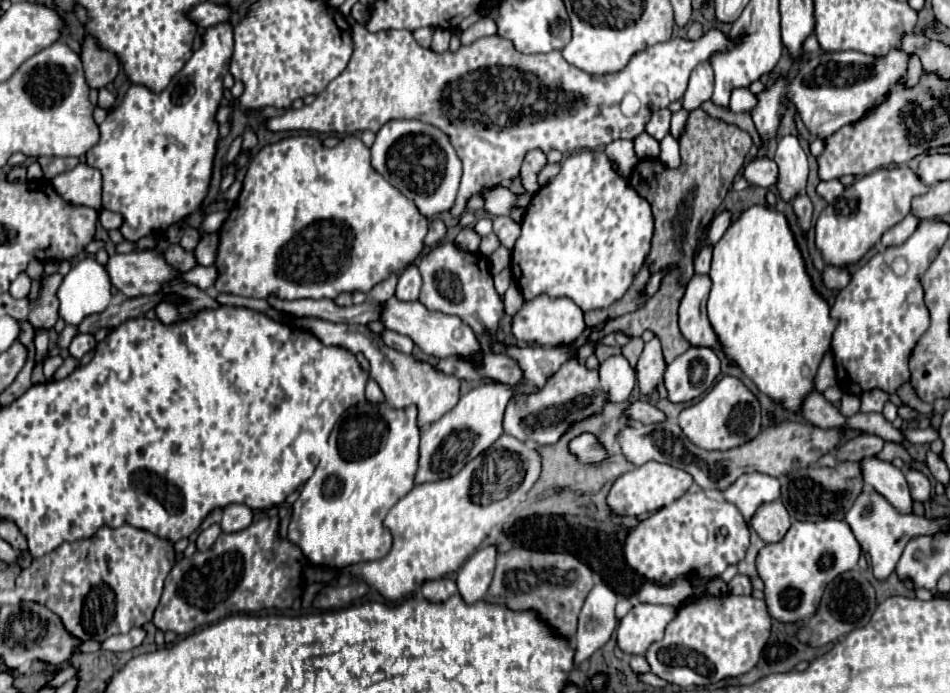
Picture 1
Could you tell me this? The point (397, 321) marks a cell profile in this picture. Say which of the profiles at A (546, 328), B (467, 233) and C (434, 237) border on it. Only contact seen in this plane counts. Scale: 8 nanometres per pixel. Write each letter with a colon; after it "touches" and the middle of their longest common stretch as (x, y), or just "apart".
A: apart
B: apart
C: apart

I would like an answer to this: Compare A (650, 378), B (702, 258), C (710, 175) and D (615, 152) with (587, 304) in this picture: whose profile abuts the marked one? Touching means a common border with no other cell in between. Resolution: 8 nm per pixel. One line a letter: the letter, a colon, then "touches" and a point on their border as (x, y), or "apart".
A: apart
B: apart
C: touches (648, 204)
D: touches (606, 155)

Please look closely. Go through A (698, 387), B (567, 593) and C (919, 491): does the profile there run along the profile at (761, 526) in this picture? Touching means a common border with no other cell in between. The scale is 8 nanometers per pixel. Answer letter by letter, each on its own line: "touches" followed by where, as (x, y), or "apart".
A: apart
B: apart
C: apart

